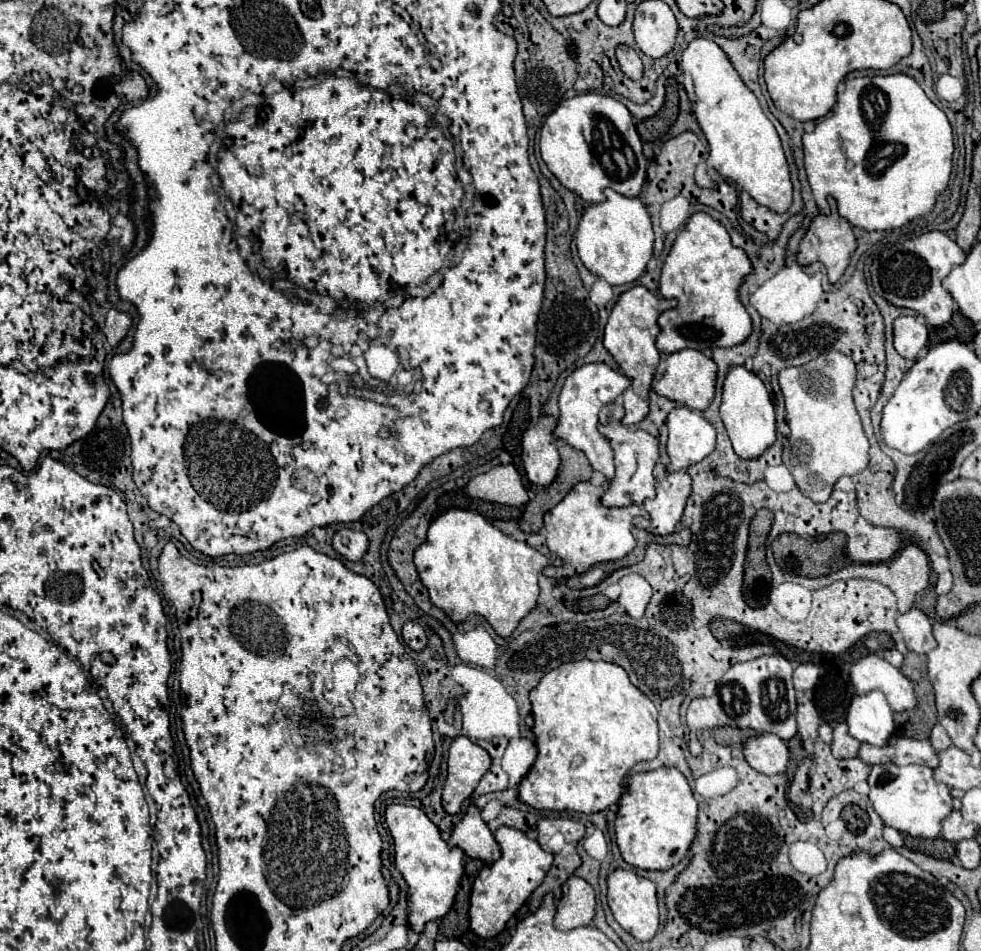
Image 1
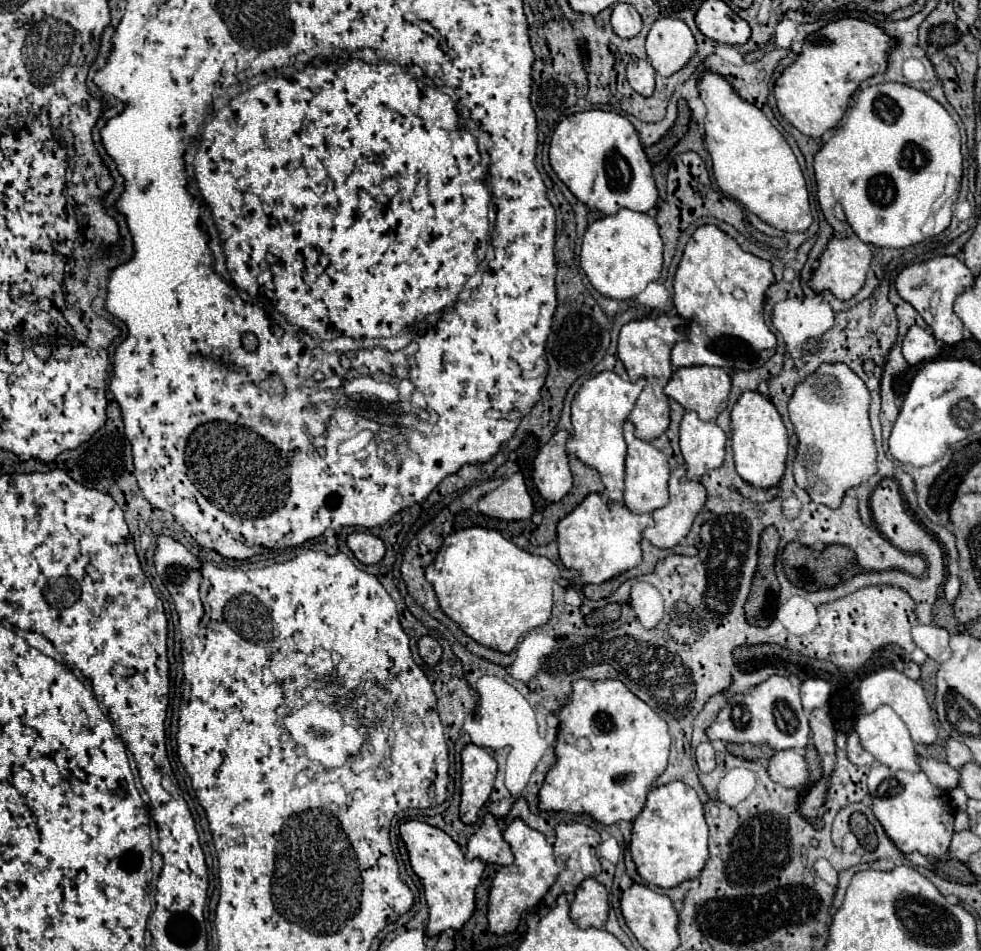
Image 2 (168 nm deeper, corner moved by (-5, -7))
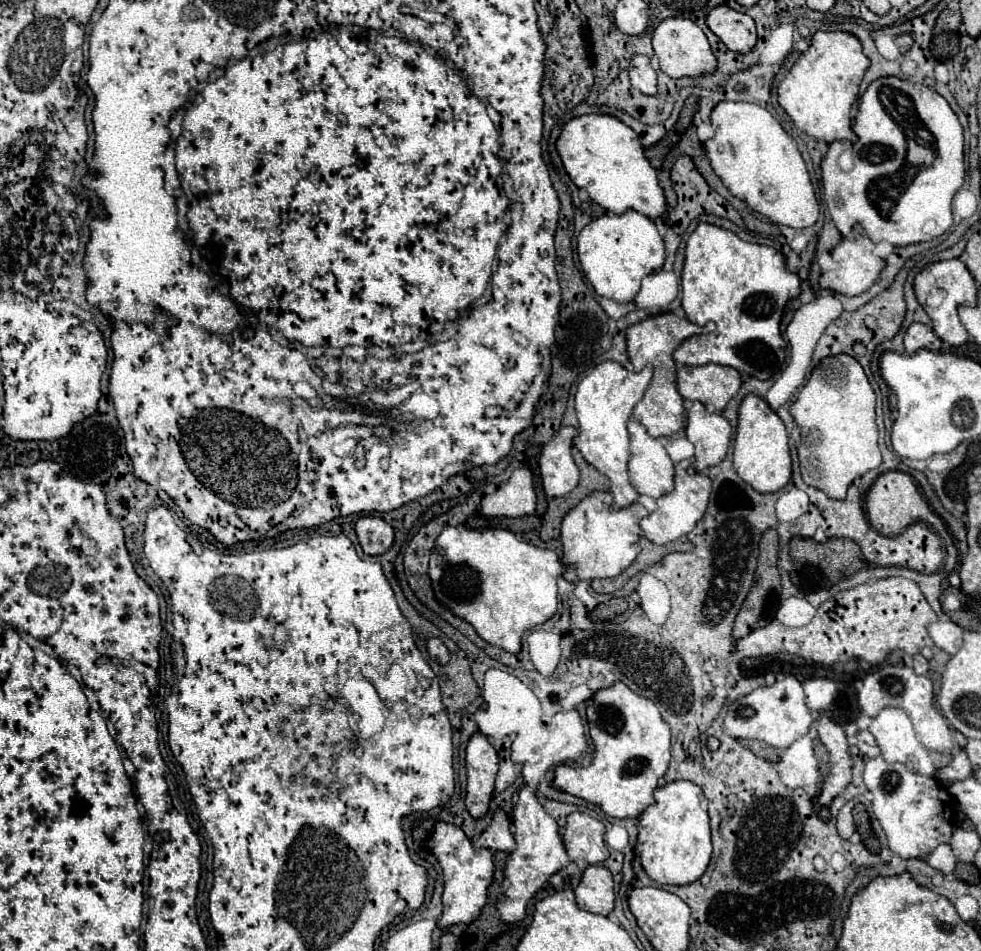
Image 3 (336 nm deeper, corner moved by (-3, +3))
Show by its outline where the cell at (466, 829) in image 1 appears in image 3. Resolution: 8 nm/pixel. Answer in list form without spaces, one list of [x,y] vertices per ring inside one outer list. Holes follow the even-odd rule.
[[[495,810],[491,824],[475,840],[475,848],[489,848],[489,850],[503,850],[503,852],[515,850],[515,840],[511,834],[511,820],[503,810]]]

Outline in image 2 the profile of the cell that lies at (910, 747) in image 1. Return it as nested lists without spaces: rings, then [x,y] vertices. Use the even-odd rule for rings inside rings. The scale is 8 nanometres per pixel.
[[[919,756],[919,766],[927,774],[927,778],[935,786],[941,786],[943,790],[953,790],[959,782],[959,770],[951,768],[947,762],[939,762],[939,760],[933,760],[933,758]]]

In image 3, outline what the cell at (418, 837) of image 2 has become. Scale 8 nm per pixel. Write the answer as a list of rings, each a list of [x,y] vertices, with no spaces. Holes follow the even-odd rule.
[[[439,822],[427,840],[429,850],[437,856],[443,876],[445,876],[445,892],[443,892],[443,914],[439,918],[439,928],[445,930],[453,924],[471,924],[479,918],[483,906],[487,904],[487,888],[493,882],[493,850],[475,850],[465,832],[447,822]]]

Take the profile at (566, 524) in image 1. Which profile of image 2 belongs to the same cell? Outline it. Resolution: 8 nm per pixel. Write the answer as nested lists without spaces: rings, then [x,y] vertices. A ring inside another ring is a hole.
[[[589,494],[579,506],[573,508],[573,512],[569,512],[565,518],[559,520],[557,524],[557,544],[559,544],[559,558],[565,564],[565,568],[573,568],[579,572],[579,580],[581,584],[601,584],[633,566],[637,566],[641,562],[641,546],[639,542],[642,540],[642,532],[645,528],[653,524],[651,514],[633,514],[629,512],[623,504],[609,502],[599,494]]]

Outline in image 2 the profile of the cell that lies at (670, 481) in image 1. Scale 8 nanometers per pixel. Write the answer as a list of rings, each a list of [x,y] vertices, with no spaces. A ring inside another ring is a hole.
[[[673,472],[669,480],[669,504],[653,510],[655,524],[645,528],[643,536],[657,548],[673,548],[687,536],[705,498],[707,492],[699,482],[679,478],[679,474]]]

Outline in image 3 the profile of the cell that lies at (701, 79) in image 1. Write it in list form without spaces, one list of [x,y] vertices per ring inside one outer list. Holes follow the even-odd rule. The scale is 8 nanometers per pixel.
[[[719,102],[713,108],[711,124],[715,138],[705,142],[705,152],[713,172],[727,190],[743,200],[751,210],[767,216],[773,224],[791,228],[811,228],[819,218],[819,202],[793,138],[781,124],[757,104]]]

